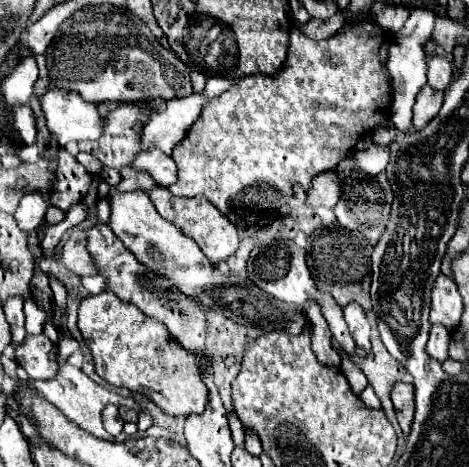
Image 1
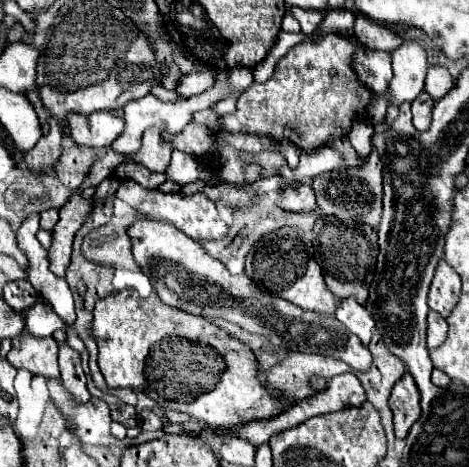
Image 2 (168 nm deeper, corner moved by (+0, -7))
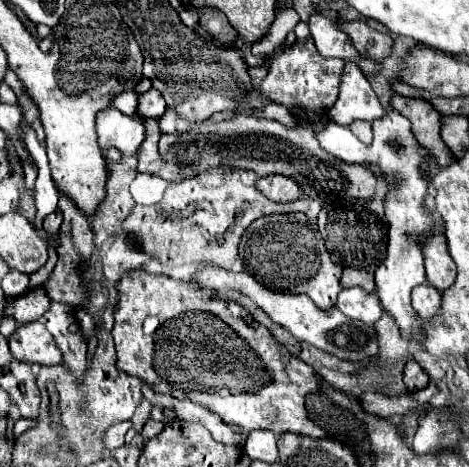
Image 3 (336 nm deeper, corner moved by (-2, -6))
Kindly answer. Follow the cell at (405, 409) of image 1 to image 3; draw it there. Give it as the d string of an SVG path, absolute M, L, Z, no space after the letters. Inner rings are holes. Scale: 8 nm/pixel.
M409 360L405 364L405 376L403 376L403 382L409 390L419 390L419 388L425 388L429 384L429 376L427 372L417 364L417 360Z

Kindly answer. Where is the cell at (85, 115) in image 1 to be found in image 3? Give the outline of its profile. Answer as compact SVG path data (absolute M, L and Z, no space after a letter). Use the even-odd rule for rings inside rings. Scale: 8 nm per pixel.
M105 108L97 114L97 134L101 148L117 148L123 158L129 158L137 154L145 138L145 126L139 118Z

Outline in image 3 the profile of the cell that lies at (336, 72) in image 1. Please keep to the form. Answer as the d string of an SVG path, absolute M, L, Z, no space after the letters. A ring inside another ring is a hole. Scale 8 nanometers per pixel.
M297 40L291 50L275 56L271 62L271 70L267 78L261 82L259 92L263 94L265 100L277 102L287 108L313 110L323 113L335 104L335 98L339 94L339 84L341 84L341 70L343 70L343 60L341 58L325 58L315 50L313 40Z

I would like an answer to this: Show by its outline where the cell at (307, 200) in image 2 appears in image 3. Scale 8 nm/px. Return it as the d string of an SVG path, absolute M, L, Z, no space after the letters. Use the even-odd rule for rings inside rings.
M271 174L271 176L259 178L255 186L273 202L291 202L301 196L299 184L293 178L287 178L281 174Z

